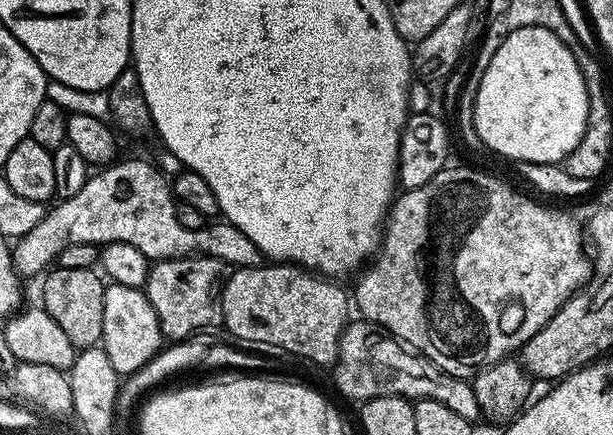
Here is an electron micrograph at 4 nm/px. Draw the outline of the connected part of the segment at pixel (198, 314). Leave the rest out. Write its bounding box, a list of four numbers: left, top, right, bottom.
[144,255,224,342]

